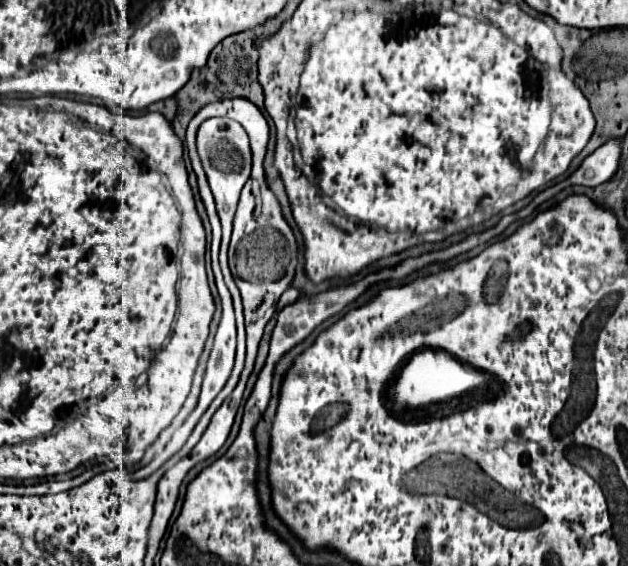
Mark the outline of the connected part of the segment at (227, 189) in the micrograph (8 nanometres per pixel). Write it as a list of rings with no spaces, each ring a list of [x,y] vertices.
[[[213,117],[199,127],[197,149],[199,149],[199,157],[203,161],[203,167],[205,167],[205,173],[207,173],[215,203],[217,203],[217,213],[223,225],[223,237],[227,239],[231,235],[233,217],[239,203],[239,193],[251,175],[249,137],[237,121],[231,121],[227,117]]]

